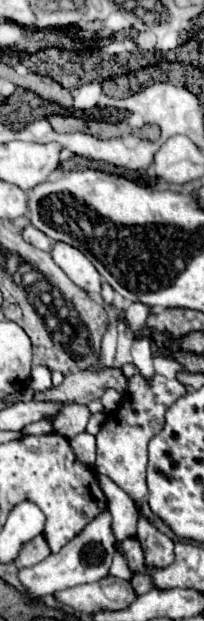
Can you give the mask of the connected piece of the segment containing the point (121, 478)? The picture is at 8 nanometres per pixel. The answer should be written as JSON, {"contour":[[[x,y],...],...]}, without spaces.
{"contour":[[[136,374],[128,382],[128,390],[120,408],[108,414],[106,422],[96,434],[96,442],[98,442],[96,470],[112,478],[116,484],[120,484],[120,488],[138,504],[142,504],[148,494],[148,484],[146,484],[148,442],[154,436],[154,430],[150,428],[150,420],[156,420],[162,424],[166,410],[184,394],[186,394],[186,388],[178,380],[170,380],[156,374],[152,378],[152,384],[146,384],[144,378]]]}

